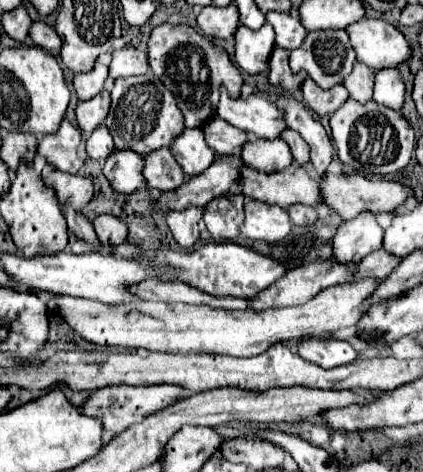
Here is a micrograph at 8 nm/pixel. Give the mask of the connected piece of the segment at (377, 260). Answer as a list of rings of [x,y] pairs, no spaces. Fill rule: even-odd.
[[[383,249],[373,251],[365,259],[361,259],[361,265],[359,265],[359,271],[357,271],[355,279],[363,279],[363,277],[385,277],[399,263],[401,263],[401,259],[397,259],[395,255],[389,255],[389,251],[383,251]],[[363,263],[367,267],[363,267]]]

